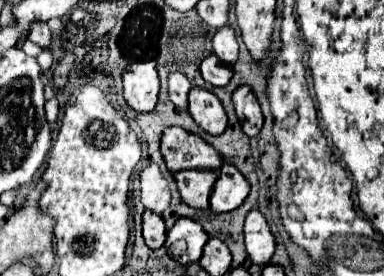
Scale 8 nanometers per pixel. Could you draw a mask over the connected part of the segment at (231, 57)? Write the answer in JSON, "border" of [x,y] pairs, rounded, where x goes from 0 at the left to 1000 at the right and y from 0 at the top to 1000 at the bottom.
{"border":[[[604,98],[573,105],[573,112],[557,127],[552,163],[557,163],[557,192],[563,192],[583,228],[609,236],[609,228],[620,221],[620,149],[615,149],[615,127],[609,127]]]}

